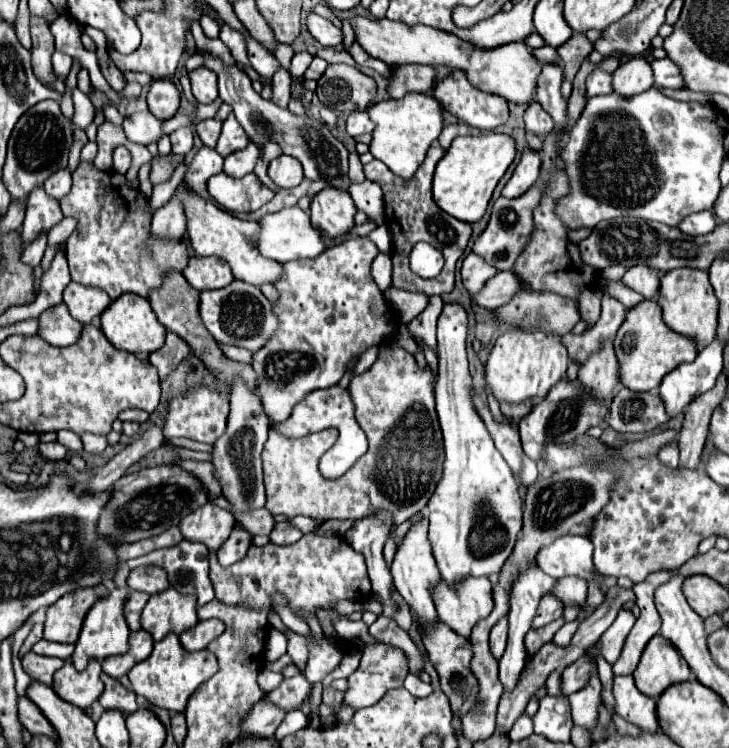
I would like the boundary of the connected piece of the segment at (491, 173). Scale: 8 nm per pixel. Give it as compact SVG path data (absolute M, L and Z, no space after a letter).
M480 132L476 136L458 136L446 150L434 172L434 200L450 216L464 222L478 222L488 206L488 200L516 156L516 142L508 134Z

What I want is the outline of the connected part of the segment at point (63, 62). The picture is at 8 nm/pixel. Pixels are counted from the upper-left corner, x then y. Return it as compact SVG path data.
M58 50L52 54L52 66L56 68L56 74L58 74L58 76L68 74L68 72L70 72L70 64L72 64L72 58L70 58L68 54L58 52Z

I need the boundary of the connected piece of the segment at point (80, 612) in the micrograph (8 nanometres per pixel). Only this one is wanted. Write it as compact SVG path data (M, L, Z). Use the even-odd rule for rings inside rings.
M104 584L92 588L80 588L76 592L64 594L56 604L52 604L46 612L44 638L52 642L68 642L74 644L82 630L82 620L86 618L92 604L106 596L108 590Z

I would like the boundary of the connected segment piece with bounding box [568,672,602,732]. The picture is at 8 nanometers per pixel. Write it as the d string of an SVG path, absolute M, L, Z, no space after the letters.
M592 672L592 680L588 682L588 688L582 688L580 692L574 692L568 696L572 706L572 720L576 726L592 732L598 724L598 710L602 704L600 698L600 680L598 672Z

